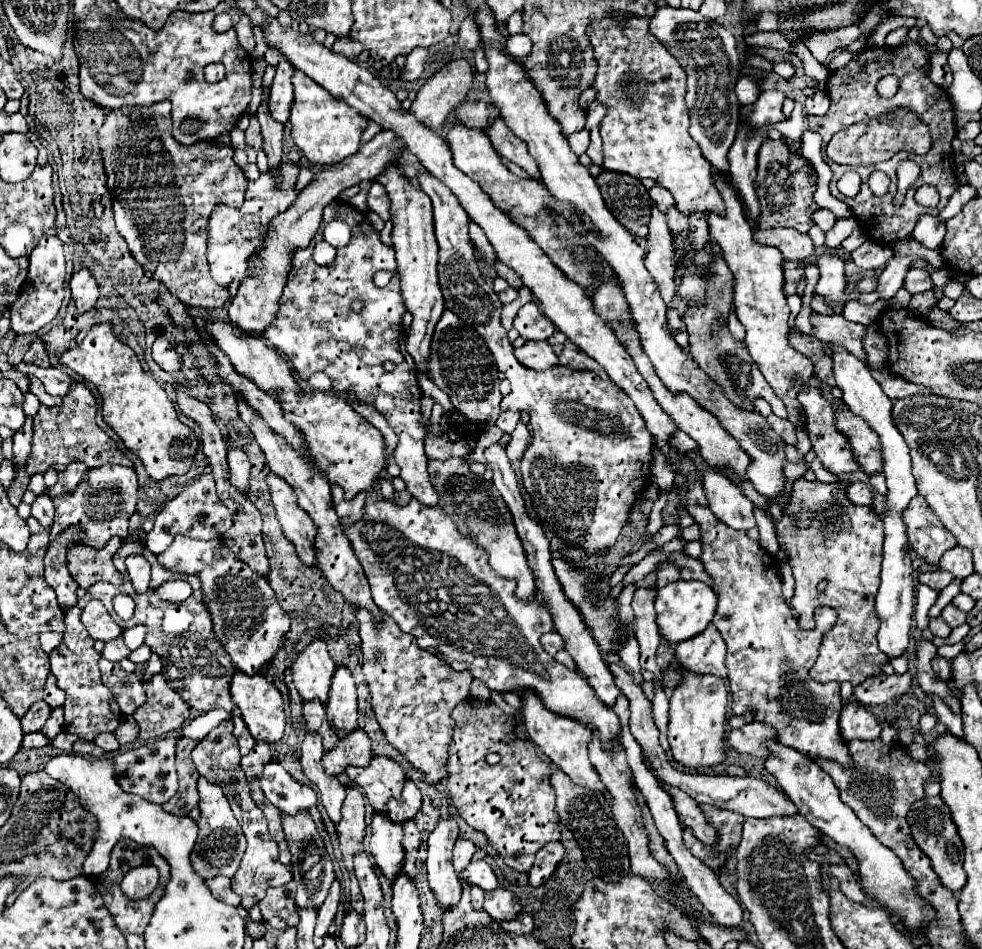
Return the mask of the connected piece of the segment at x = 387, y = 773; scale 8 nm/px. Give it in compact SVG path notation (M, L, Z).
M371 758L367 768L349 766L345 772L357 786L363 788L369 804L379 814L385 814L389 798L401 798L407 780L401 766L391 758Z

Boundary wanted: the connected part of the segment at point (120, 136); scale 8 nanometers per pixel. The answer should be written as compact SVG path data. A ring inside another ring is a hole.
M159 102L143 110L111 110L105 114L105 122L99 130L101 160L107 176L107 188L113 198L113 212L117 232L125 238L135 262L143 266L145 274L167 286L187 306L221 308L231 300L227 286L213 282L207 262L207 222L211 210L217 204L241 208L247 192L247 178L243 170L233 162L233 148L229 134L221 134L217 140L197 142L191 146L179 144L171 134L171 102Z

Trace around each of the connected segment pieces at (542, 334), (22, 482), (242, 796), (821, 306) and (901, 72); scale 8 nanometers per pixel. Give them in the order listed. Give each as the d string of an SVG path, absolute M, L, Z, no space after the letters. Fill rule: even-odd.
M535 302L525 304L517 312L515 328L525 340L547 340L555 332L555 326L549 322L549 318L541 312L541 308Z
M19 466L15 480L13 480L11 488L7 490L7 494L9 494L9 502L11 502L13 506L19 506L19 504L21 504L21 498L23 498L25 490L27 490L27 484L29 484L29 474L23 470L23 466Z
M235 776L235 780L233 780L233 794L227 796L231 800L231 804L233 804L235 818L239 820L239 824L245 830L245 836L247 836L247 850L245 850L245 856L241 860L241 866L239 866L237 874L231 878L231 888L233 888L233 892L237 892L243 898L241 906L245 910L249 910L253 904L257 904L263 898L263 894L267 892L267 888L287 884L289 880L293 880L293 874L291 874L291 868L289 866L283 866L279 862L277 842L269 836L267 822L263 818L263 812L251 800L249 786L247 786L247 782L243 778L245 776Z
M813 294L813 300L811 300L811 308L813 308L813 312L819 312L819 314L822 315L833 314L833 310L831 310L831 306L827 304L825 297L819 296L819 294Z
M907 42L899 48L865 46L861 52L857 52L853 56L847 66L835 70L829 76L827 94L831 98L831 106L829 106L825 116L807 116L809 130L821 134L823 148L825 148L835 132L839 132L839 130L843 130L849 124L855 124L859 120L867 120L867 118L875 118L879 114L885 114L885 112L893 110L895 106L905 106L921 118L927 110L933 110L935 104L943 96L943 90L929 80L929 74L925 70L925 64L929 64L929 56L931 54L915 42ZM887 75L894 75L899 80L899 90L891 100L881 98L875 90L877 82Z

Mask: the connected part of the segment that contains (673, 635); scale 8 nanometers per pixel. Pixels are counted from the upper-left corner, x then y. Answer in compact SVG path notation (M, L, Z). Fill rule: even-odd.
M677 580L659 588L657 600L655 600L655 612L657 612L657 626L659 626L661 638L667 640L667 644L675 646L683 640L689 640L701 634L711 624L715 616L715 606L717 606L717 594L711 590L711 586L697 580L691 580L691 582Z

